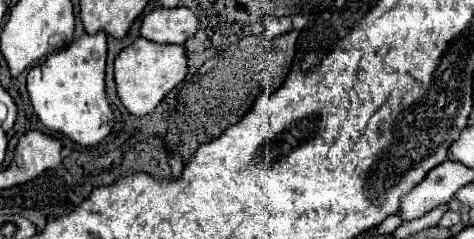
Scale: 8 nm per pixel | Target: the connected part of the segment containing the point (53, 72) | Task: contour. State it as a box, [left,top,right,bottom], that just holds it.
[27,32,113,146]

